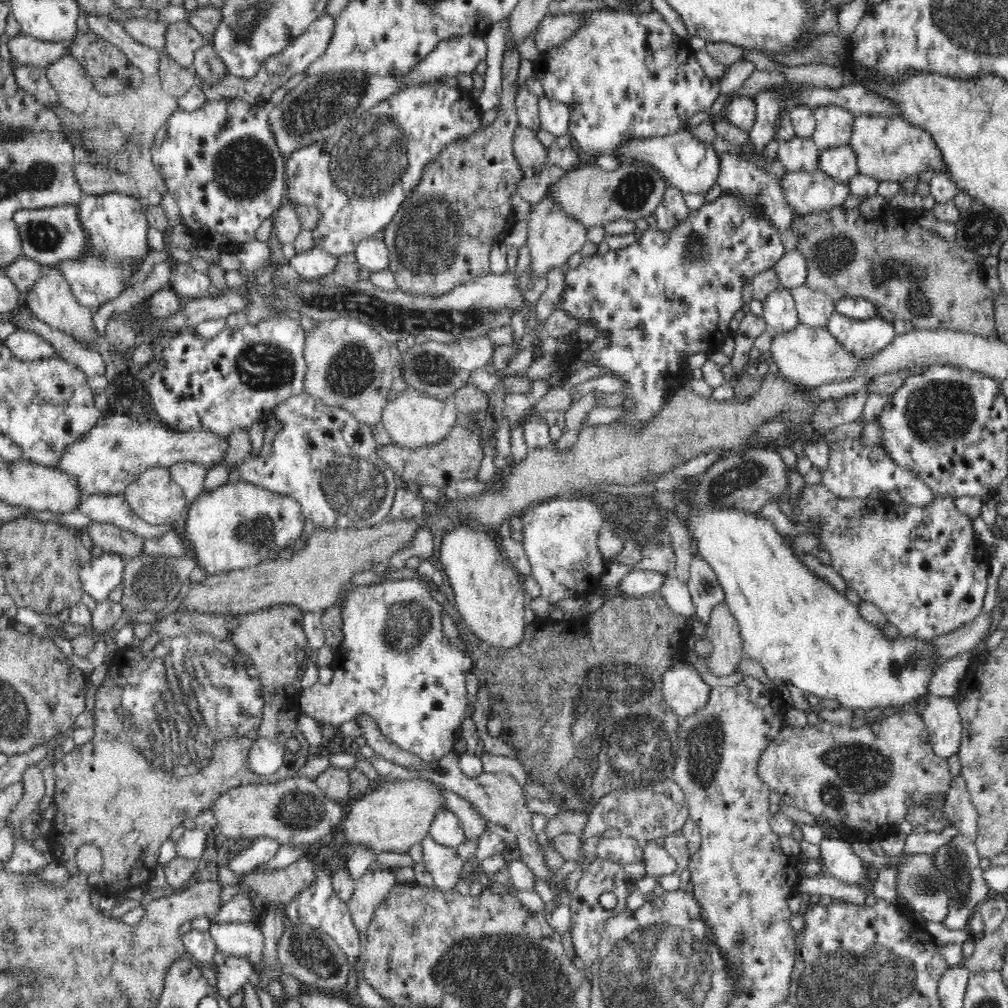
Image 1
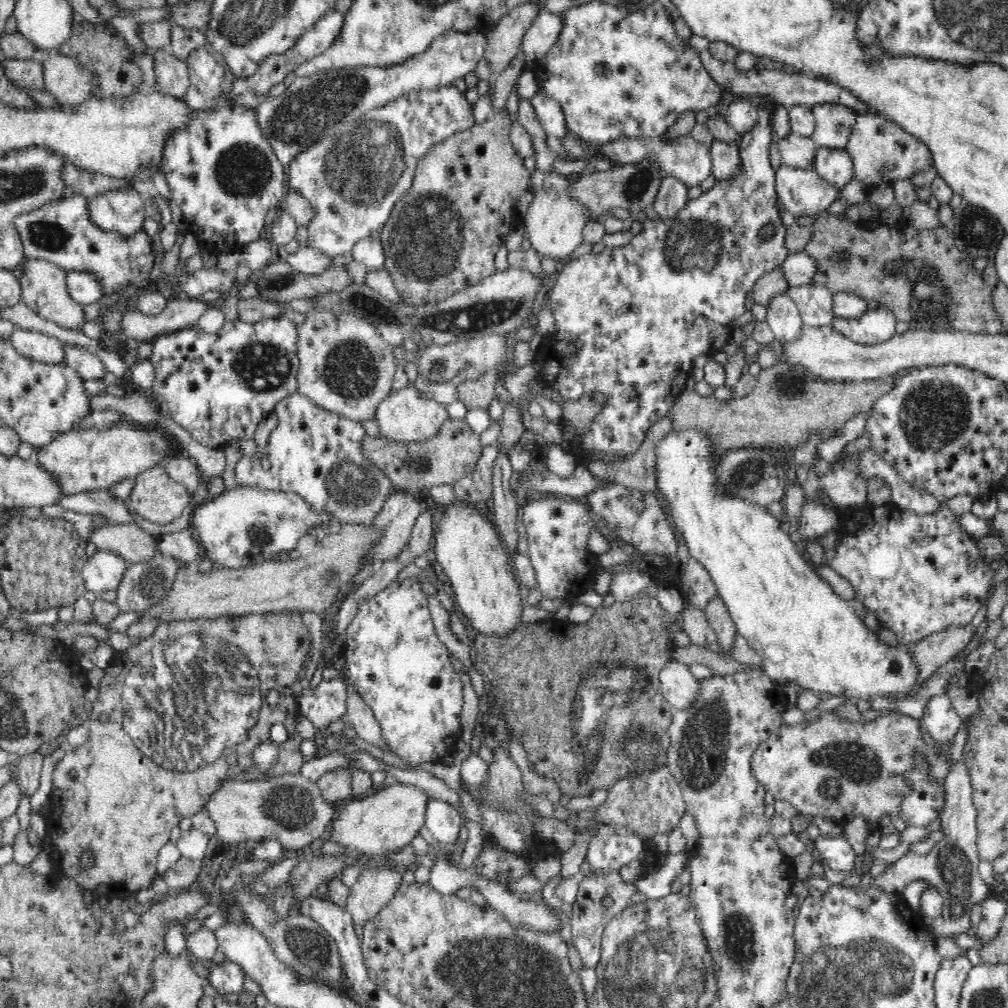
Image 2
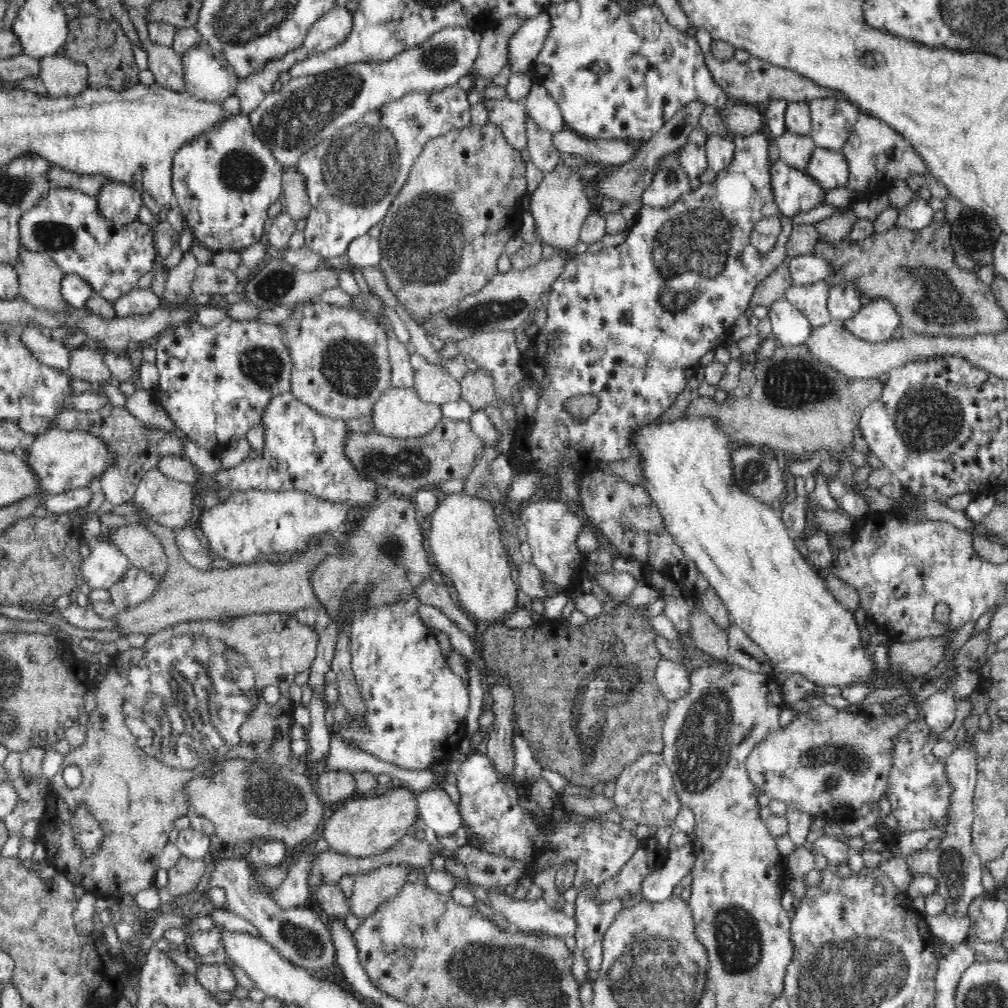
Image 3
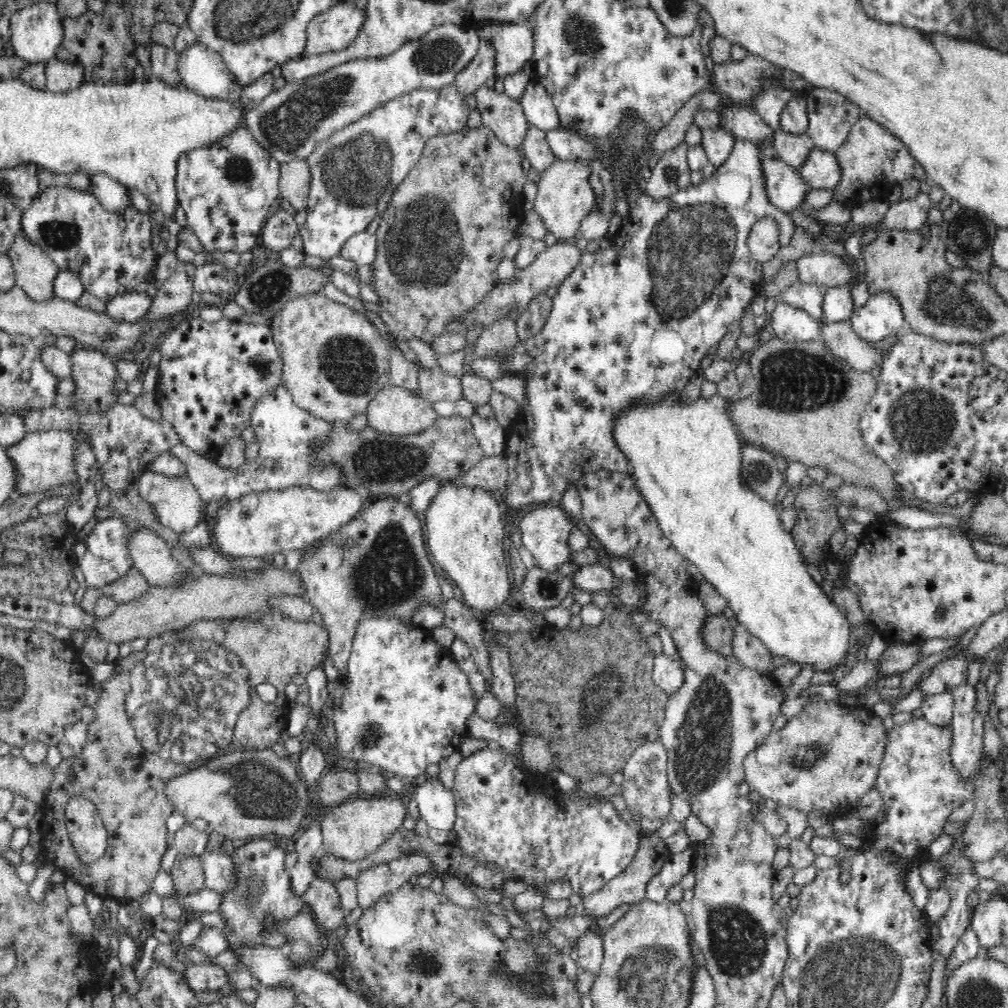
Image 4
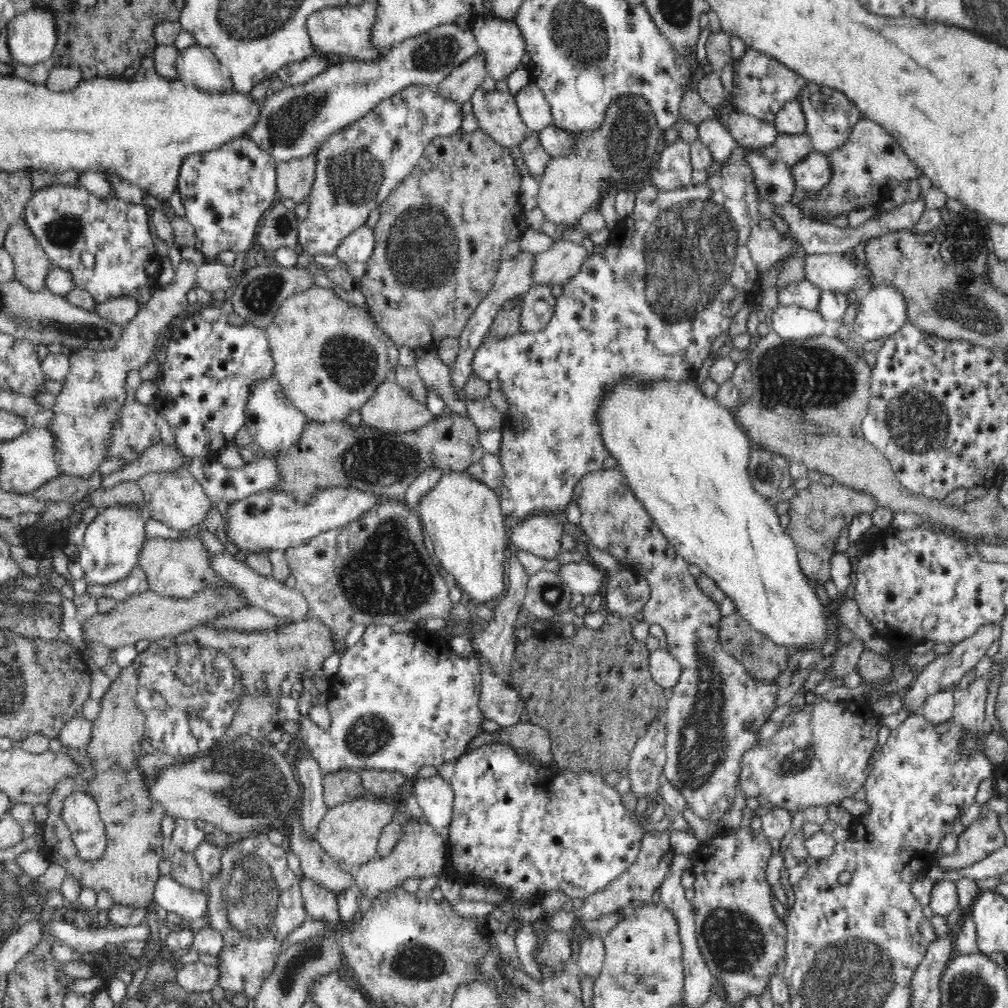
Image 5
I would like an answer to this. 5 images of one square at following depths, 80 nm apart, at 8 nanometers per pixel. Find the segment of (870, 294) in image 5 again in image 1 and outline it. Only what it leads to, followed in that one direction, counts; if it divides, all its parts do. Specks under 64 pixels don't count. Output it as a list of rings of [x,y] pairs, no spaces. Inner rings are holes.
[[[836,310],[826,328],[838,343],[860,360],[876,356],[898,336],[894,325],[878,316],[872,319],[850,319]]]

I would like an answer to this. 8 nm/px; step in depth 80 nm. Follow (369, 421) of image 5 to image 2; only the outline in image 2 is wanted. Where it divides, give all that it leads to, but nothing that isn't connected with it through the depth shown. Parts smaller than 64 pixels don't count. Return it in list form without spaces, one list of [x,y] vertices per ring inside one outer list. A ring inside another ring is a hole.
[[[403,362],[404,373],[408,376],[408,385],[398,391],[392,391],[377,406],[375,420],[381,430],[382,436],[402,442],[424,442],[439,433],[443,422],[450,419],[447,404],[436,402],[424,397],[418,389],[418,370],[414,363]]]

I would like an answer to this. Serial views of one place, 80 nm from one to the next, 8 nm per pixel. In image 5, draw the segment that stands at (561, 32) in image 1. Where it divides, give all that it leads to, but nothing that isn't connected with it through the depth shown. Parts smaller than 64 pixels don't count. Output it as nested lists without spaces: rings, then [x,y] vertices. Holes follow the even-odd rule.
[[[478,15],[477,17],[474,17],[473,26],[470,29],[477,40],[480,51],[484,54],[485,68],[488,69],[487,75],[490,76],[490,78],[494,78],[496,81],[504,80],[521,65],[520,62],[522,62],[522,57],[527,54],[527,50],[525,49],[525,38],[522,36],[521,30],[513,21],[505,21],[504,19],[490,16],[483,18],[482,15]]]

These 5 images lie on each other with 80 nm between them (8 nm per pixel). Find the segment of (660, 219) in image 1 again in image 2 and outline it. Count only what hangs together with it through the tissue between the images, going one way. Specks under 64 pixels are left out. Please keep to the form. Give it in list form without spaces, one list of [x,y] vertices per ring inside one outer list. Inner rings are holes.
[[[662,174],[661,185],[653,202],[654,210],[660,219],[672,219],[688,200],[688,187],[672,177]]]

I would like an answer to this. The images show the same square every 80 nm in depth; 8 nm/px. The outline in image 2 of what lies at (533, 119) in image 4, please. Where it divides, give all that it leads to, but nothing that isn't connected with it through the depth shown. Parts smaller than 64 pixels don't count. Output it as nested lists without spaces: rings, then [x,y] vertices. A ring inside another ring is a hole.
[[[540,90],[531,98],[531,105],[536,109],[538,121],[540,121],[546,134],[561,139],[569,133],[564,109],[555,98]]]

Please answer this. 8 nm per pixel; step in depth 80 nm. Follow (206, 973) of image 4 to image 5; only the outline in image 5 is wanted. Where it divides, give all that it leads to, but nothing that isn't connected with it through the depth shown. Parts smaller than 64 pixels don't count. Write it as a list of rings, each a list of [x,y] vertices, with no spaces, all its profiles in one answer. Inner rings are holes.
[[[201,961],[186,963],[178,969],[176,980],[188,992],[211,991],[219,982],[219,968]]]

